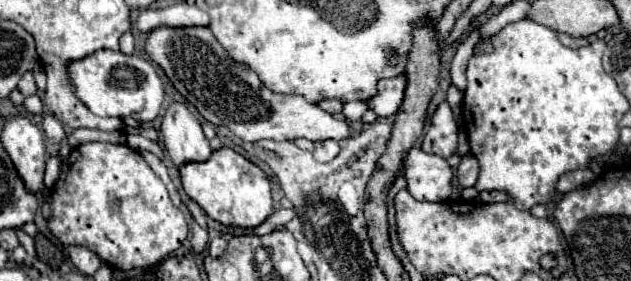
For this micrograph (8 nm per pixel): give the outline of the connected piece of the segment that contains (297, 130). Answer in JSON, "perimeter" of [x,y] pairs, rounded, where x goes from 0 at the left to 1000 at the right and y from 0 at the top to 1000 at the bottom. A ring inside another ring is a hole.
{"perimeter":[[[246,100],[230,142],[230,185],[258,242],[281,327],[303,363],[325,427],[341,448],[360,448],[382,498],[487,491],[502,505],[518,491],[544,498],[556,477],[550,427],[518,406],[480,342],[429,327],[391,228],[376,228],[363,206],[331,100]]]}

